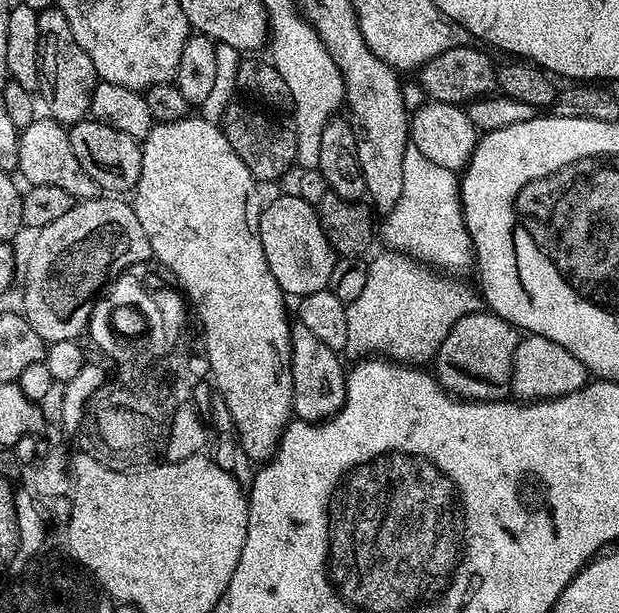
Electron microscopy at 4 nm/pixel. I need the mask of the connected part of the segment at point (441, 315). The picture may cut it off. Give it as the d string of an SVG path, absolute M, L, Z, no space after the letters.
M403 251L384 252L381 256L371 257L368 265L368 273L366 274L366 286L362 289L359 298L354 298L354 302L346 305L346 338L348 339L347 351L353 352L356 358L368 358L375 354L380 358L391 358L399 363L409 366L424 366L435 357L436 352L442 346L442 342L446 338L446 334L450 334L450 330L454 326L454 322L458 322L467 312L479 312L482 308L482 300L475 291L472 292L464 284L459 284L459 279L449 278L447 275L441 274L439 271L433 270L415 260L411 256L404 255Z

